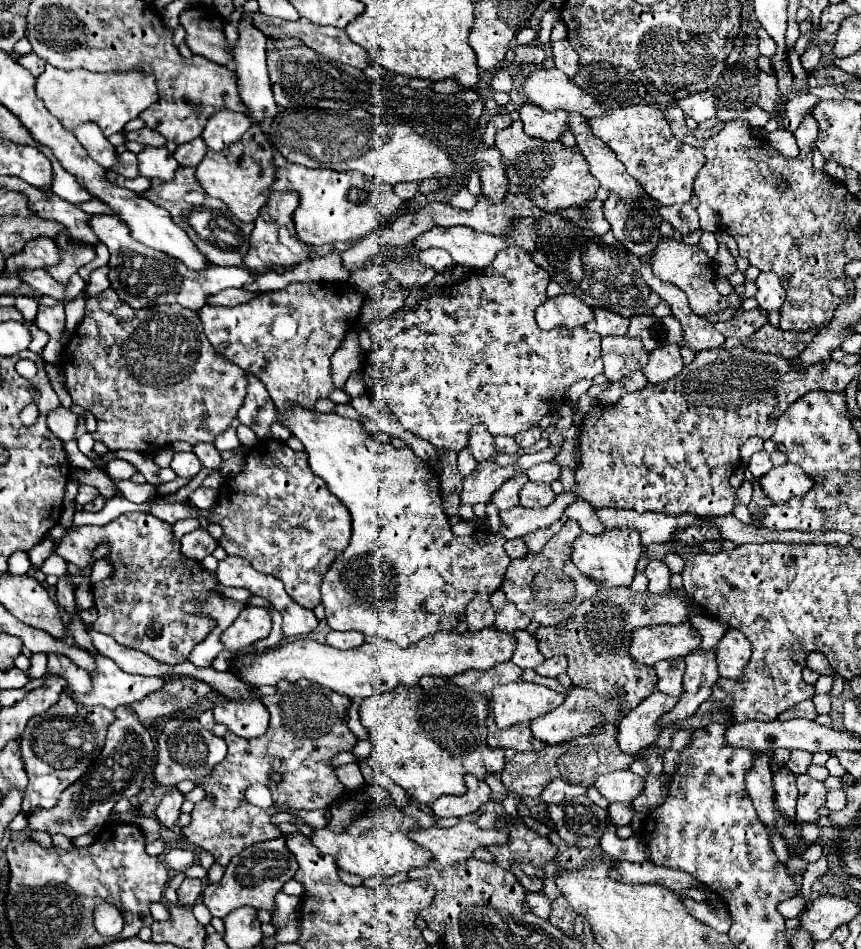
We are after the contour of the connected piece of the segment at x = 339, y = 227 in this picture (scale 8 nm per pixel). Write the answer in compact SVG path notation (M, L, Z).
M275 152L277 178L273 182L273 190L281 192L299 192L301 202L293 214L295 230L299 240L311 246L335 244L335 242L355 242L363 236L369 236L379 226L393 220L403 200L395 196L391 186L383 186L379 182L371 182L361 172L335 172L335 170L311 170L289 160L283 160Z

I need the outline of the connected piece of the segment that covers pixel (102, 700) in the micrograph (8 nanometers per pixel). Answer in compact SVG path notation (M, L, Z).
M95 656L95 662L99 664L99 676L91 676L93 690L87 696L75 696L75 692L67 690L77 702L83 702L87 706L99 704L115 710L117 706L139 702L143 700L143 696L153 692L151 678L127 674L111 658L105 656Z

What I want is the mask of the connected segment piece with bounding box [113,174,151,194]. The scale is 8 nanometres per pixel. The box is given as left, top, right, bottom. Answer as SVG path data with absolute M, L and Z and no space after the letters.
M119 174L113 178L113 184L117 184L117 186L123 186L123 188L127 188L127 190L133 190L133 192L145 192L147 188L151 188L151 180L147 180L147 178L143 178L143 176L139 176L139 178L133 178L133 180L123 180L123 182L119 182Z

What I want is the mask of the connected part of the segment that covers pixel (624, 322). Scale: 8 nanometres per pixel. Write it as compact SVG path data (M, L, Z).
M593 310L595 312L595 320L585 324L587 330L597 332L601 336L611 336L611 334L625 334L629 328L629 320L623 316L617 316L613 312L607 310Z

